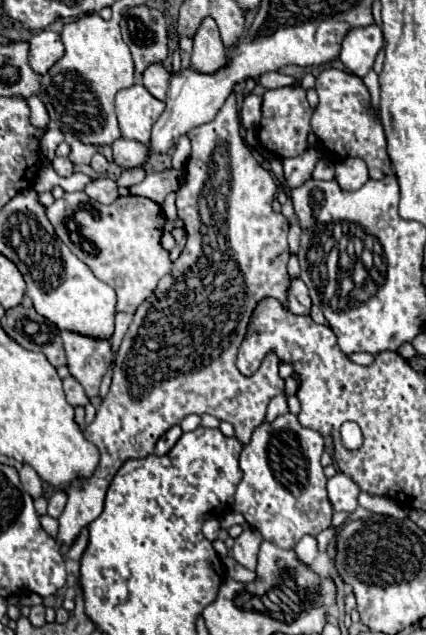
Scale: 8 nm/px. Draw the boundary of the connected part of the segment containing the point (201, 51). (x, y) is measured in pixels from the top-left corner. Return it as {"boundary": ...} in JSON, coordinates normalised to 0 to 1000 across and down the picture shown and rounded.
{"boundary":[[[484,28],[455,57],[451,107],[469,117],[502,117],[535,101],[531,94],[531,76],[512,54],[507,35],[498,28]]]}

